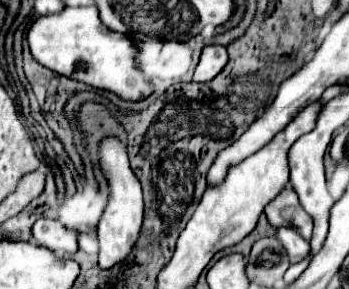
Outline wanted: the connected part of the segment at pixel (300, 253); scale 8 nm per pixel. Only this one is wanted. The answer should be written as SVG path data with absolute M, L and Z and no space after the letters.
M279 228L279 230L277 230L277 238L279 238L279 242L285 246L291 262L297 264L297 262L309 258L311 246L307 246L307 240L303 240L293 228Z

